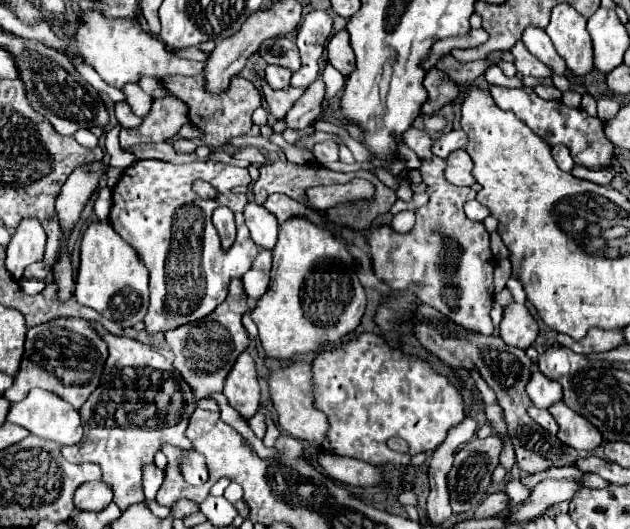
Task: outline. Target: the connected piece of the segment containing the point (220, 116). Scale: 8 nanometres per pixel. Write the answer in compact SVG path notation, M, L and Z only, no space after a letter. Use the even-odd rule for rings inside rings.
M200 72L196 76L166 76L162 82L176 98L180 98L182 102L188 104L190 122L204 132L204 136L200 140L202 140L202 144L206 144L210 148L224 146L232 138L244 136L252 128L252 112L262 102L260 90L250 80L240 78L240 76L232 76L230 86L220 94L210 94L206 90L204 72Z

